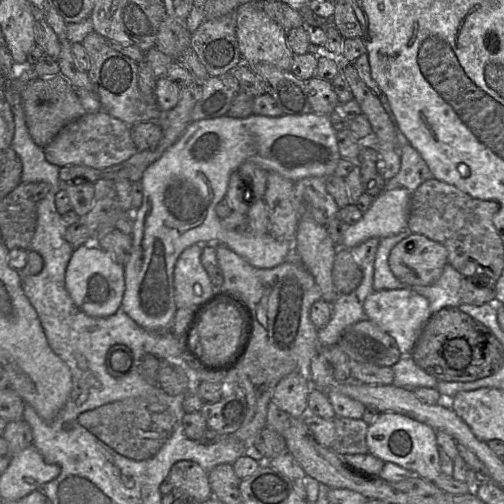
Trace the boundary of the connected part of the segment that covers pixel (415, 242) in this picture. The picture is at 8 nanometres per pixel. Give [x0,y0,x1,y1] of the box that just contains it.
[388,233,448,286]

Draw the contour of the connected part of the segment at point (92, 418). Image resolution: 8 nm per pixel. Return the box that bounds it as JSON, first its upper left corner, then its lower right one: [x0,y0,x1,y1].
[79,397,175,461]

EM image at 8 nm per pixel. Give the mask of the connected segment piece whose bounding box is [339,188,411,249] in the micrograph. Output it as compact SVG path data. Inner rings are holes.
M404 188L383 191L357 223L350 225L339 248L352 249L370 238L396 235L407 228L411 195Z

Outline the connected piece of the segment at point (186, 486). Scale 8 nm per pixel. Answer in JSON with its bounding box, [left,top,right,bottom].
[168,460,213,503]

